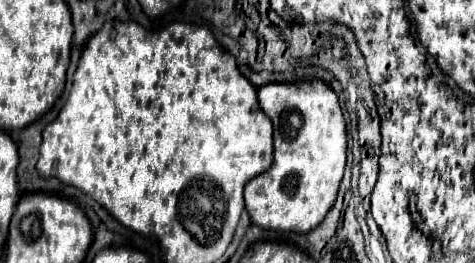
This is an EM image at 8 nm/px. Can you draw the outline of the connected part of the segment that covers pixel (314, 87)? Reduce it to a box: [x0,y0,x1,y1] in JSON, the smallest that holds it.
[245,80,347,234]

